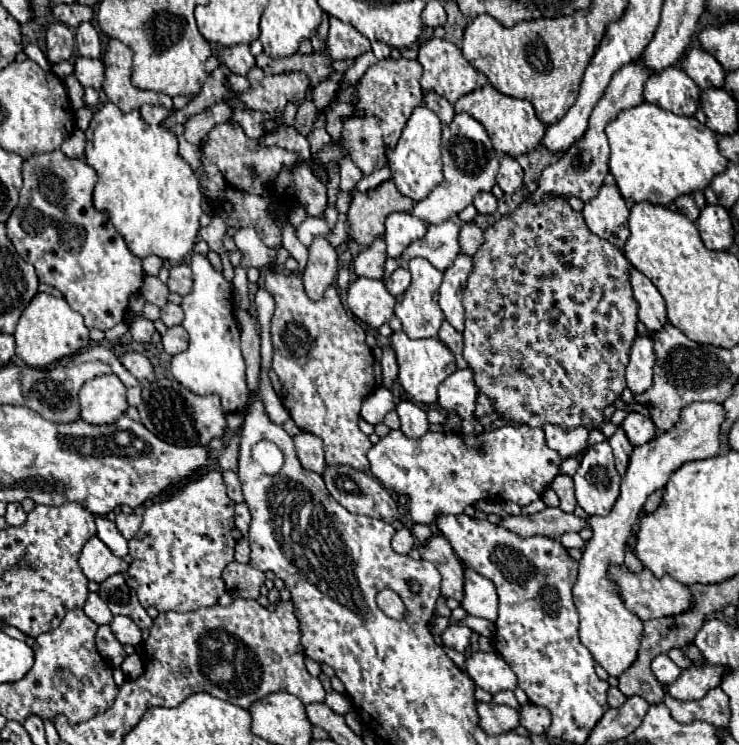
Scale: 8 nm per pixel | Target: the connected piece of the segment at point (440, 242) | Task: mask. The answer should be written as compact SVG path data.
M447 220L441 224L429 224L425 238L415 240L401 258L411 260L421 256L429 260L437 270L447 270L459 252L459 226L453 220Z

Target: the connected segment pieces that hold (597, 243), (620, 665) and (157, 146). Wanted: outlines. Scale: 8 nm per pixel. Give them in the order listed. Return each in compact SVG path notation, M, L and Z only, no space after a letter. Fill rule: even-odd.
M543 198L541 204L523 202L511 216L501 218L491 228L485 230L485 242L475 252L475 266L467 280L467 288L463 290L463 306L465 306L465 348L463 358L469 368L475 372L475 384L483 394L493 400L495 410L513 422L527 426L545 426L547 422L563 426L565 430L573 430L577 426L585 426L589 430L601 428L603 424L603 408L613 404L623 388L625 388L625 368L629 362L629 348L633 338L637 336L637 302L633 298L633 290L629 284L629 260L619 252L617 246L607 240L591 234L583 220L581 212L573 212L567 200L563 198Z
M693 402L681 410L679 422L653 438L643 446L635 446L629 458L627 472L623 476L621 494L605 518L589 518L589 526L593 530L591 542L583 550L583 558L579 560L579 576L573 586L575 606L579 610L579 638L593 654L595 662L599 662L611 676L619 676L631 662L635 662L639 652L639 638L643 636L643 622L631 614L623 606L623 598L615 594L615 586L611 586L611 578L607 578L607 570L611 566L621 566L627 538L631 534L633 524L637 522L639 510L643 508L647 496L655 490L665 488L669 476L689 460L705 460L715 458L721 452L719 442L719 426L723 424L723 404L719 402Z
M107 102L103 108L95 112L89 130L85 134L87 134L85 158L87 164L99 176L93 194L95 208L109 216L111 224L125 238L125 244L135 256L145 258L149 254L157 254L163 260L181 262L183 256L191 252L197 240L199 216L203 214L201 208L203 194L199 188L199 178L177 152L177 136L161 124L151 126L143 122L139 110L121 114L121 110L111 102Z

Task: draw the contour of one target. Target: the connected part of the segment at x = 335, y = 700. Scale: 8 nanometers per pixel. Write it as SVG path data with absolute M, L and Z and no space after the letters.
M331 690L331 692L325 696L325 704L327 704L331 710L335 710L337 714L345 714L345 712L351 708L349 698L347 698L347 696L337 694L335 690Z

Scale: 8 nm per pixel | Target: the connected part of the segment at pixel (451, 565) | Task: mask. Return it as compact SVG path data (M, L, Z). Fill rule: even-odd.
M433 536L419 546L419 554L423 560L431 562L443 576L441 594L445 598L451 596L461 602L461 598L463 598L463 564L455 556L451 544L443 536Z

